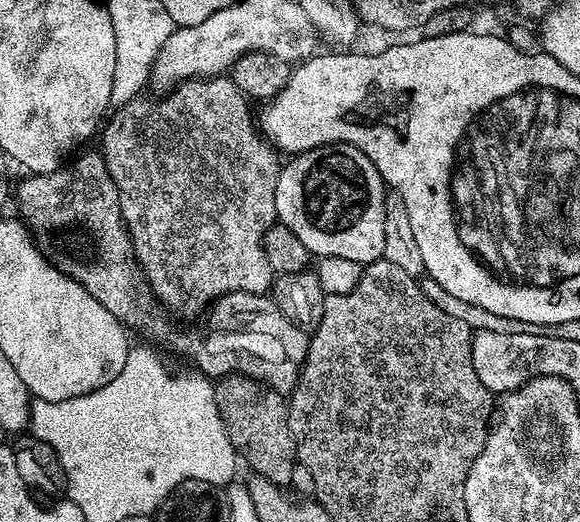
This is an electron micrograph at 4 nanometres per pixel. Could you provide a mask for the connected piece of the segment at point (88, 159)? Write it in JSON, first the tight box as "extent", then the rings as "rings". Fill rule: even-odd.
{"extent":[18,153,308,395],"rings":[[[102,153],[82,154],[51,174],[24,177],[24,182],[19,186],[18,217],[37,239],[39,249],[47,255],[51,265],[69,275],[77,284],[81,284],[85,292],[89,292],[89,296],[97,300],[97,304],[105,304],[105,308],[109,308],[109,312],[113,312],[116,320],[123,323],[128,331],[140,330],[159,342],[171,342],[177,353],[184,354],[189,361],[195,362],[194,369],[198,373],[212,380],[224,378],[226,374],[244,374],[273,387],[278,394],[290,395],[299,379],[299,367],[307,355],[308,331],[297,328],[297,324],[293,324],[293,320],[283,315],[267,294],[245,292],[233,292],[215,299],[209,310],[211,322],[215,325],[212,330],[174,331],[170,322],[172,319],[166,313],[159,314],[160,305],[153,297],[151,286],[146,283],[143,269],[135,258],[131,237],[121,216],[117,184],[113,184],[113,176],[109,176],[109,168]]]}

